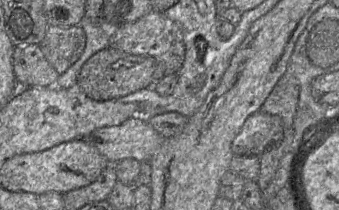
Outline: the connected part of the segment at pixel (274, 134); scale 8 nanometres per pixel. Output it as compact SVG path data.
M261 110L250 115L233 139L234 155L261 155L282 138L283 124L279 116Z

